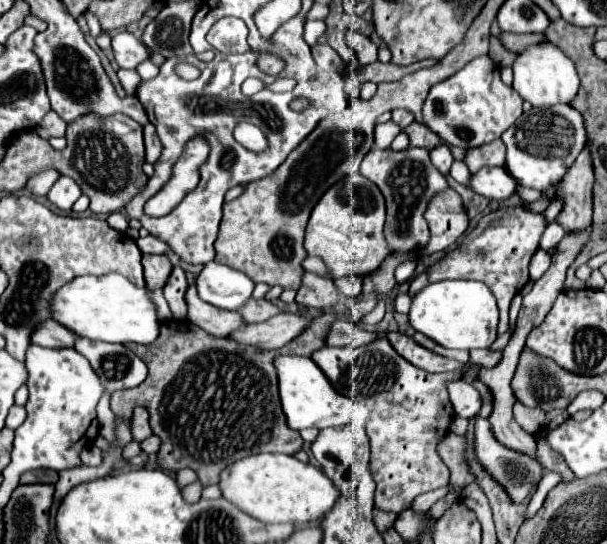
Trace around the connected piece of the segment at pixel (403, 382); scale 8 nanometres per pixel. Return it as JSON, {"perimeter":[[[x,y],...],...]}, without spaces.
{"perimeter":[[[386,338],[360,348],[324,346],[312,354],[312,360],[324,370],[326,378],[340,394],[348,394],[350,398],[374,398],[366,432],[372,448],[370,470],[376,480],[374,506],[378,510],[398,514],[406,510],[406,506],[412,506],[416,496],[448,484],[450,470],[438,454],[438,444],[448,434],[454,420],[454,410],[450,410],[450,420],[444,420],[446,402],[450,400],[448,384],[460,380],[462,370],[444,374],[418,370],[414,364],[406,362]]]}

